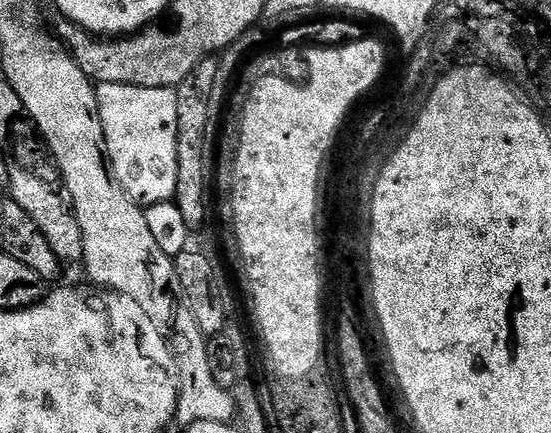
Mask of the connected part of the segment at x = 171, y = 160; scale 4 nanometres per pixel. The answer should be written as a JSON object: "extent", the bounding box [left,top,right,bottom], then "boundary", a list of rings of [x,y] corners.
{"extent":[98,91,178,207],"boundary":[[[115,91],[107,106],[98,110],[103,125],[105,157],[120,189],[134,204],[150,207],[170,202],[175,196],[178,173],[177,109],[174,104],[158,105],[147,91]]]}

